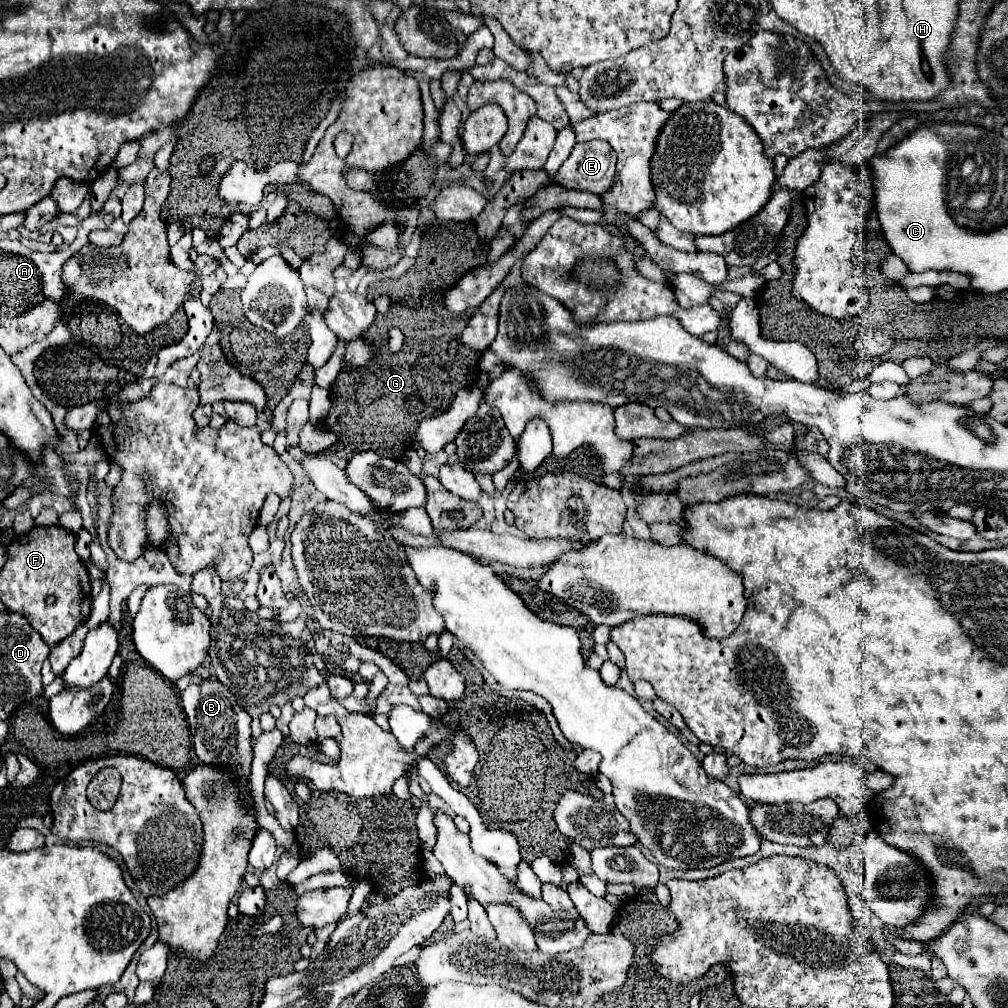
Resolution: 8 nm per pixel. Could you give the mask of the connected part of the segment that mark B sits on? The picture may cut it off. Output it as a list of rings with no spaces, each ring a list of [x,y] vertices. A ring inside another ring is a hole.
[[[209,677],[201,685],[191,683],[181,693],[181,705],[183,705],[183,711],[185,711],[187,721],[189,721],[193,747],[195,747],[199,761],[221,763],[221,767],[235,769],[237,777],[245,785],[245,781],[249,779],[249,765],[253,759],[249,713],[237,705],[237,701],[229,693],[229,689],[217,677]],[[229,761],[233,761],[233,765],[229,765]]]

